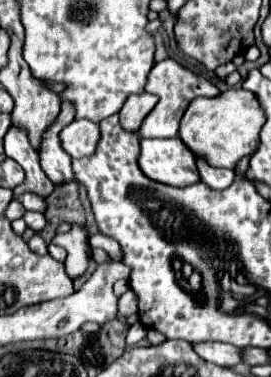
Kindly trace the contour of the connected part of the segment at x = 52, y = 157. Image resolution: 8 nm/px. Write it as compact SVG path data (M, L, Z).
M62 101L62 109L56 117L56 121L44 131L42 143L40 143L40 165L44 173L50 177L52 183L64 183L64 181L74 181L70 177L70 155L62 149L58 133L74 121L74 105L70 101Z

